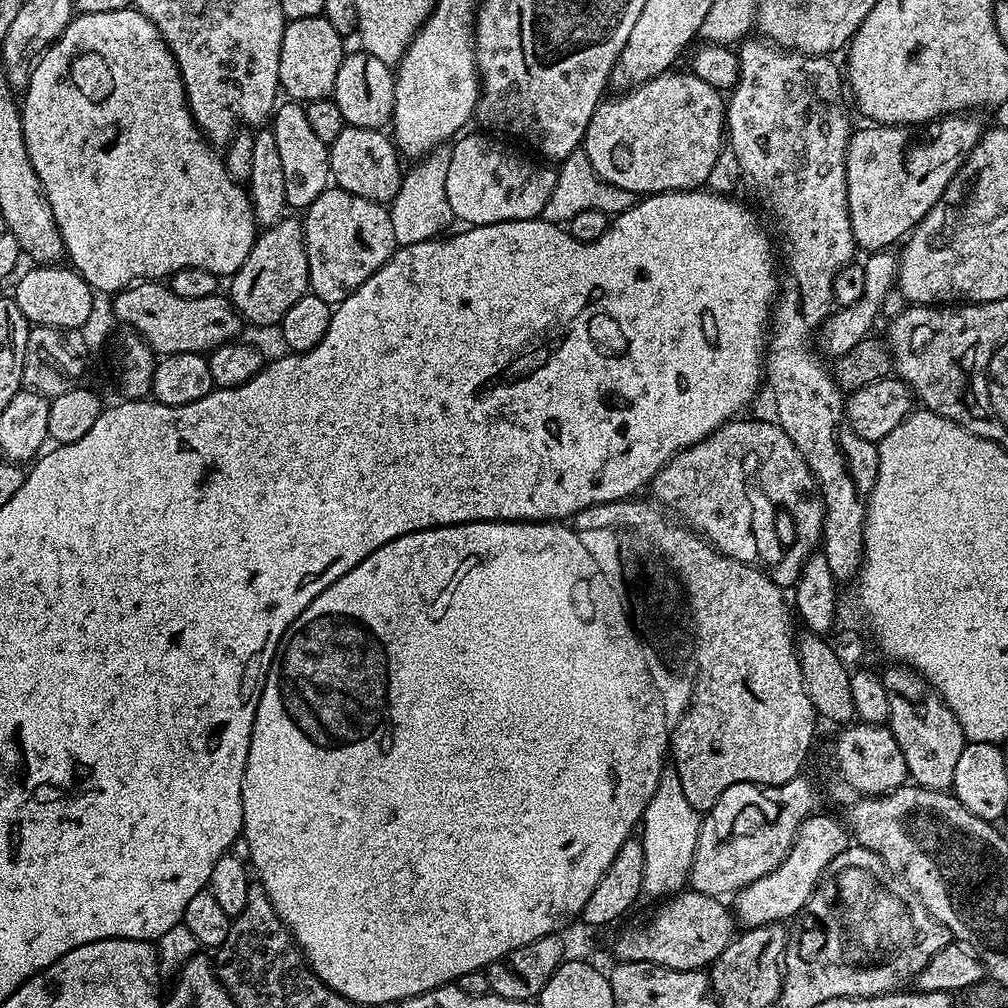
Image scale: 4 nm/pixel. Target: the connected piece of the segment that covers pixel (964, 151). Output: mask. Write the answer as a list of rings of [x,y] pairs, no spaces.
[[[976,114],[939,116],[928,124],[886,124],[883,126],[857,127],[848,140],[848,153],[844,159],[846,194],[850,226],[854,230],[857,249],[871,254],[899,245],[920,223],[920,219],[944,198],[944,191],[960,172],[974,145],[986,131],[986,124]]]

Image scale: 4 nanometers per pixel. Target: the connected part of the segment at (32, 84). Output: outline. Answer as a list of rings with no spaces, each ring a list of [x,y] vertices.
[[[135,7],[110,10],[110,14],[73,15],[64,33],[36,61],[36,69],[32,71],[32,77],[23,96],[20,121],[30,162],[34,162],[34,170],[38,170],[38,178],[50,202],[50,210],[54,210],[54,222],[62,234],[67,259],[71,267],[79,272],[80,277],[93,290],[97,293],[115,294],[137,282],[145,280],[160,282],[165,278],[171,278],[175,272],[183,268],[210,270],[210,274],[218,278],[224,276],[231,278],[236,275],[242,262],[246,262],[258,235],[252,200],[247,194],[245,185],[241,181],[239,184],[228,173],[227,166],[220,161],[220,156],[216,153],[219,151],[209,143],[196,124],[196,119],[192,117],[178,62],[162,38],[158,26],[154,26],[150,18],[136,11]]]

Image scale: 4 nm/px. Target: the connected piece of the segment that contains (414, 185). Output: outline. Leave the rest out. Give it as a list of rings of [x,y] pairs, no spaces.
[[[439,151],[429,152],[427,156],[417,159],[412,169],[407,169],[406,179],[400,184],[400,194],[390,201],[392,225],[394,234],[401,245],[413,244],[414,242],[426,242],[441,235],[440,228],[444,228],[450,221],[448,203],[446,202],[446,166],[447,155]]]

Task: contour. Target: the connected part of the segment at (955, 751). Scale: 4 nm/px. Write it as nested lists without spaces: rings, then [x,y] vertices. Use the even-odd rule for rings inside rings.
[[[888,666],[882,679],[890,698],[887,727],[891,728],[902,754],[906,758],[911,783],[935,792],[951,789],[954,769],[966,743],[964,731],[944,700],[932,689],[920,673],[907,666]]]

